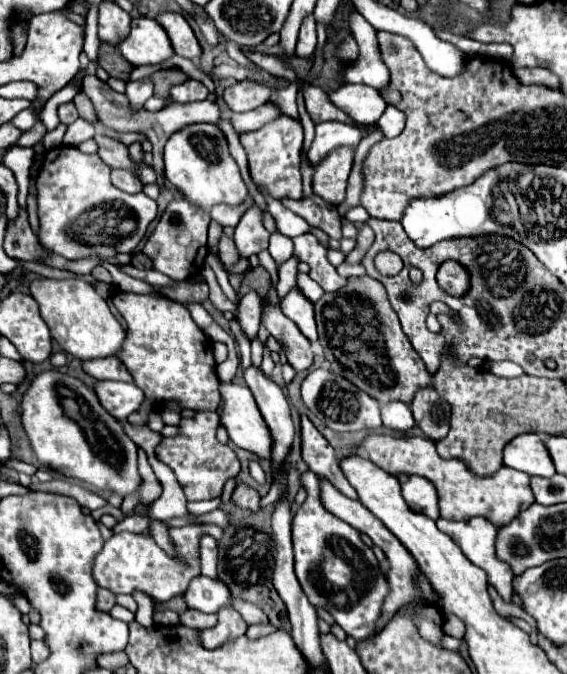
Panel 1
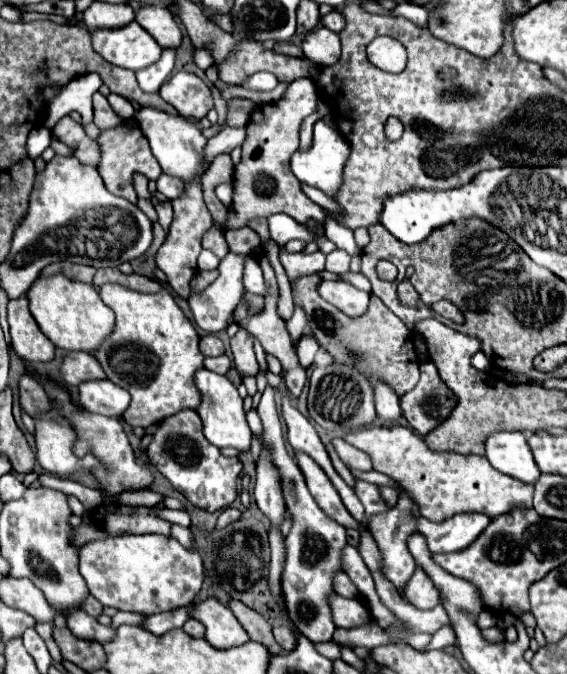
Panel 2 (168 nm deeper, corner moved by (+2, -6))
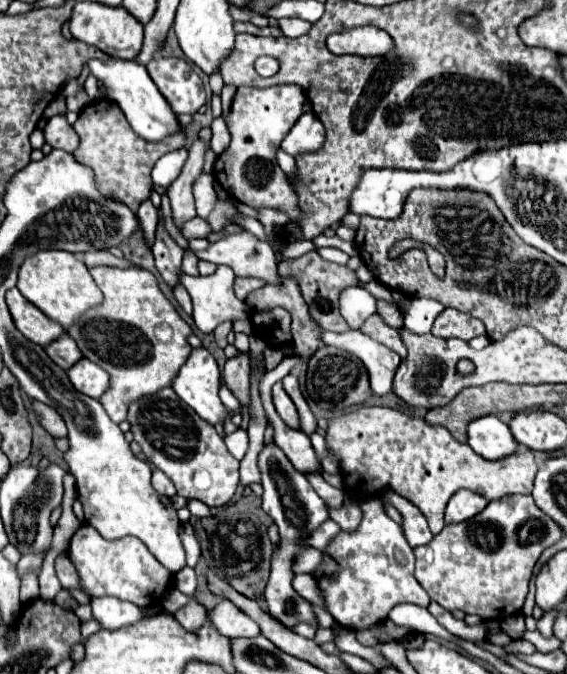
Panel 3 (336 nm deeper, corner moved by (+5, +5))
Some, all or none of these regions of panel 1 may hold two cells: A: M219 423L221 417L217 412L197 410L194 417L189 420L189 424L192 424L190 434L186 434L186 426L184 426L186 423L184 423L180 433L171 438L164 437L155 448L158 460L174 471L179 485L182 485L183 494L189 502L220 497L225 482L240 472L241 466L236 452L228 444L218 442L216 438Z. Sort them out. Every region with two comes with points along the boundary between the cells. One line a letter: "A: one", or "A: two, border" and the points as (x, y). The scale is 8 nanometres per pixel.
A: one

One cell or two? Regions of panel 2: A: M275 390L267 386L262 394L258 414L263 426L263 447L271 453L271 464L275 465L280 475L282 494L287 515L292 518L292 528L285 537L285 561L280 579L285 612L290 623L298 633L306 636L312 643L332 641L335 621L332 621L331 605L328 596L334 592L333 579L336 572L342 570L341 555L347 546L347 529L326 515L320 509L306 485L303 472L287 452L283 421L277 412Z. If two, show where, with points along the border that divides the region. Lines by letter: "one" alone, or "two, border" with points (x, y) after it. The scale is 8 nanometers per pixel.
A: one

